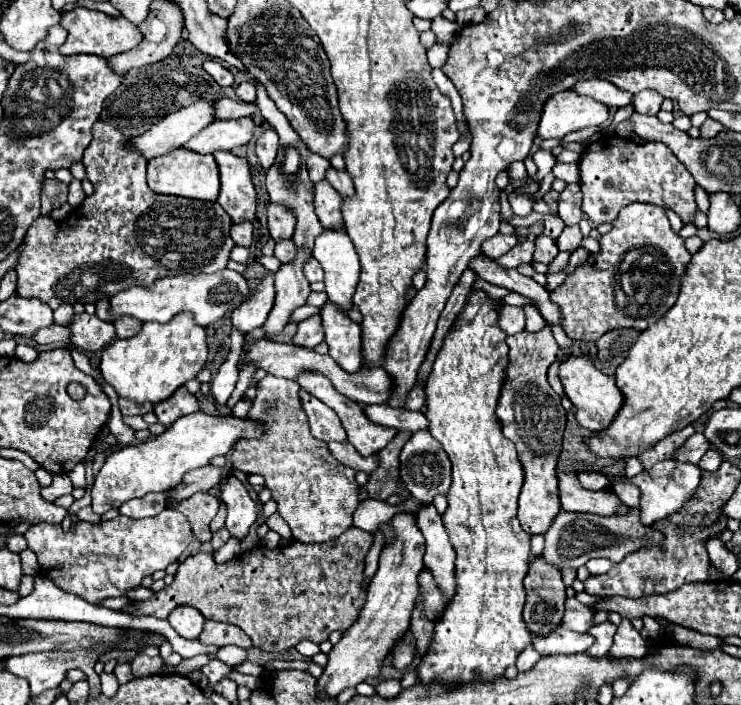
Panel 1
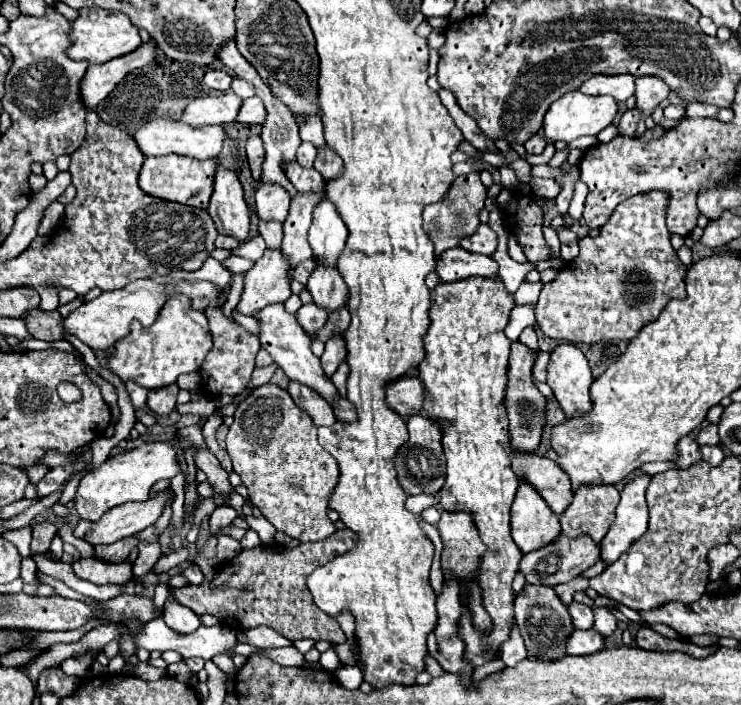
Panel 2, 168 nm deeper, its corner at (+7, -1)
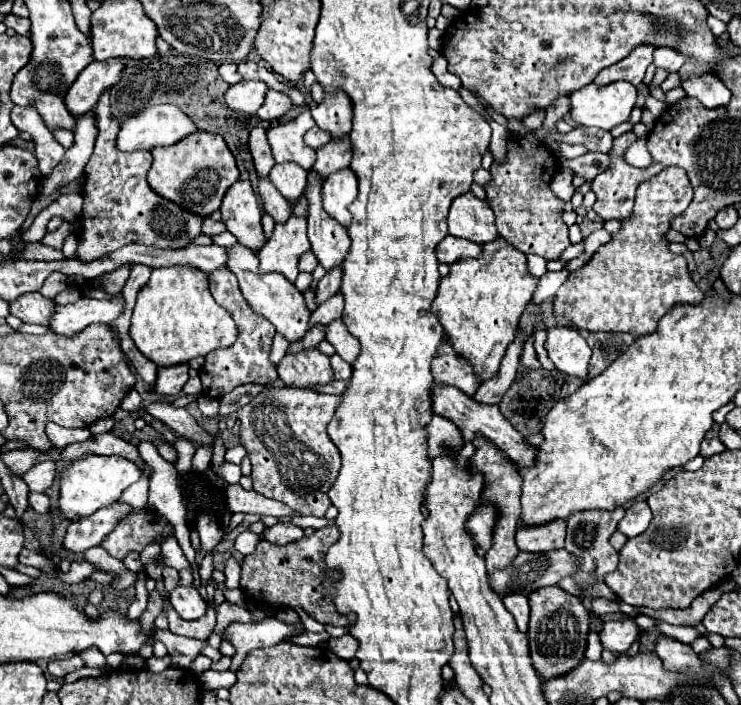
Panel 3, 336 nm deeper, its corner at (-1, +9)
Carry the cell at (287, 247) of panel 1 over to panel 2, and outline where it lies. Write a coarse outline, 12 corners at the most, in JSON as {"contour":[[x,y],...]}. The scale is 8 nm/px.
{"contour":[[259,220],[267,248],[281,248],[281,224]]}

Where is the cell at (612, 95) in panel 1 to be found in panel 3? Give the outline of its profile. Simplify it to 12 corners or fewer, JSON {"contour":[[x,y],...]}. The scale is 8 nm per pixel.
{"contour":[[639,46],[621,62],[601,70],[595,84],[617,80],[641,84],[653,62],[653,46]]}

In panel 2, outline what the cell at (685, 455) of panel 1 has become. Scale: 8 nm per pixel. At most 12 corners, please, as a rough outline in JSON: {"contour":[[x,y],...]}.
{"contour":[[709,424],[699,432],[697,444],[719,444],[717,424]]}

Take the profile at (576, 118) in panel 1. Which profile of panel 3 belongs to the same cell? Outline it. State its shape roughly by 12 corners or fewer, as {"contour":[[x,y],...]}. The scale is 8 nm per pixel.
{"contour":[[629,82],[587,84],[569,94],[579,126],[627,122],[637,90]]}

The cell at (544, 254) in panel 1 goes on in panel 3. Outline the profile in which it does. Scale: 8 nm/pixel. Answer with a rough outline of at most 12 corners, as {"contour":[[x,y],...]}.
{"contour":[[523,136],[485,188],[499,234],[557,260],[571,244],[557,158]]}

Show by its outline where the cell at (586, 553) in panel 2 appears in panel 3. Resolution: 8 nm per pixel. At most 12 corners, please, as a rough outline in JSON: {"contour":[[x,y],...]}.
{"contour":[[565,548],[519,552],[489,574],[501,596],[529,594],[581,568]]}

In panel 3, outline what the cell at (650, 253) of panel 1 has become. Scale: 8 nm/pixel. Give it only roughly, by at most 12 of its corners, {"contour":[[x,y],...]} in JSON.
{"contour":[[683,168],[639,184],[621,230],[571,272],[553,314],[587,332],[657,328],[705,294],[669,250]]}

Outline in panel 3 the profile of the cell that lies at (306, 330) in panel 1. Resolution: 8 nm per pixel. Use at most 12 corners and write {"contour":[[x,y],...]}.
{"contour":[[341,268],[329,270],[315,288],[315,304],[341,288]]}

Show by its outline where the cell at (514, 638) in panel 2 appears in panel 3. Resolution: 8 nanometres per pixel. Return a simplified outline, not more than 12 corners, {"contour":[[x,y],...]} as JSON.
{"contour":[[507,594],[505,608],[515,616],[521,634],[527,634],[529,604],[525,594]]}

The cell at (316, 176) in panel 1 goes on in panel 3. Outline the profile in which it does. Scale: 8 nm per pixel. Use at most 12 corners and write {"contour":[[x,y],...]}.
{"contour":[[317,126],[305,134],[305,144],[313,150],[331,140],[325,130]]}

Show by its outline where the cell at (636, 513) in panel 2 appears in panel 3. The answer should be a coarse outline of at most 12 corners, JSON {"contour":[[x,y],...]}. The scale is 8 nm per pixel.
{"contour":[[645,500],[627,508],[617,530],[635,538],[647,530],[653,512]]}

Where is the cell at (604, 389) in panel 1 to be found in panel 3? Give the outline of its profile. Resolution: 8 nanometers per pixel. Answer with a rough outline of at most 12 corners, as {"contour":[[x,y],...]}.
{"contour":[[553,326],[545,348],[559,372],[587,380],[591,348],[575,328]]}

